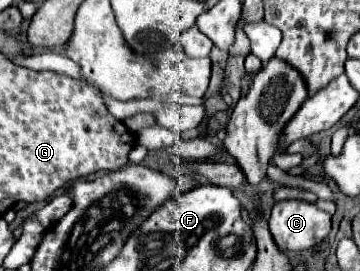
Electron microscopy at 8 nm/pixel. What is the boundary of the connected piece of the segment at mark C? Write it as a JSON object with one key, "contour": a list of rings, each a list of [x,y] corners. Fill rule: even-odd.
{"contour":[[[279,201],[271,209],[269,231],[281,251],[303,251],[321,243],[331,231],[331,215],[307,201]]]}

